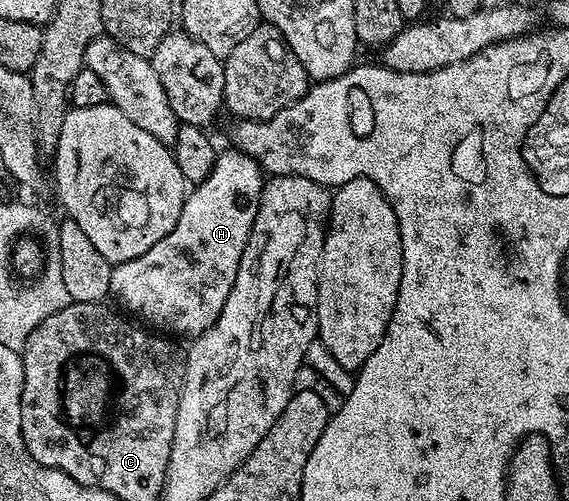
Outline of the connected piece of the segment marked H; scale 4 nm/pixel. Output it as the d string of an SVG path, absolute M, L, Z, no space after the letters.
M229 150L223 155L221 152L215 158L205 181L197 184L187 194L184 209L180 209L180 221L176 221L172 233L156 241L156 245L152 245L148 253L132 261L119 263L110 272L110 290L113 298L118 298L131 311L131 316L139 315L143 324L151 323L146 325L151 328L159 327L154 328L159 332L169 333L171 336L203 335L209 327L214 326L224 309L224 301L228 301L228 293L232 293L232 285L240 269L240 257L244 257L244 245L248 245L248 237L252 233L252 225L260 205L264 172L257 161L243 151Z

